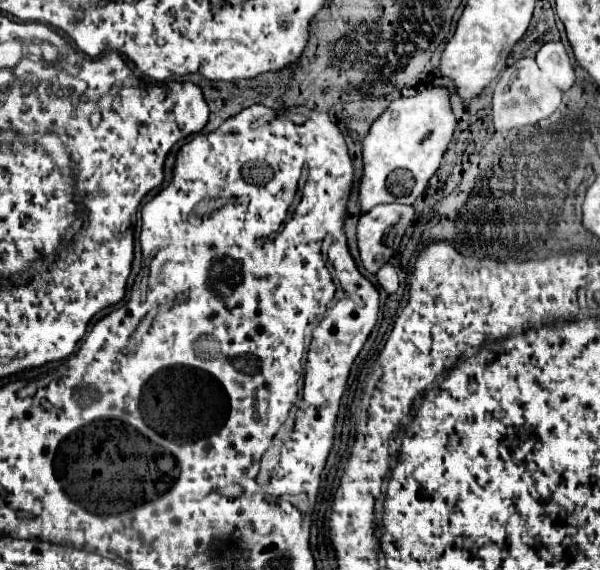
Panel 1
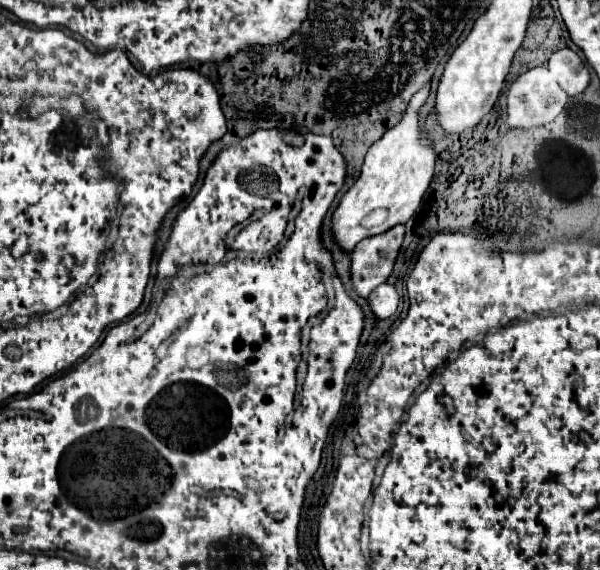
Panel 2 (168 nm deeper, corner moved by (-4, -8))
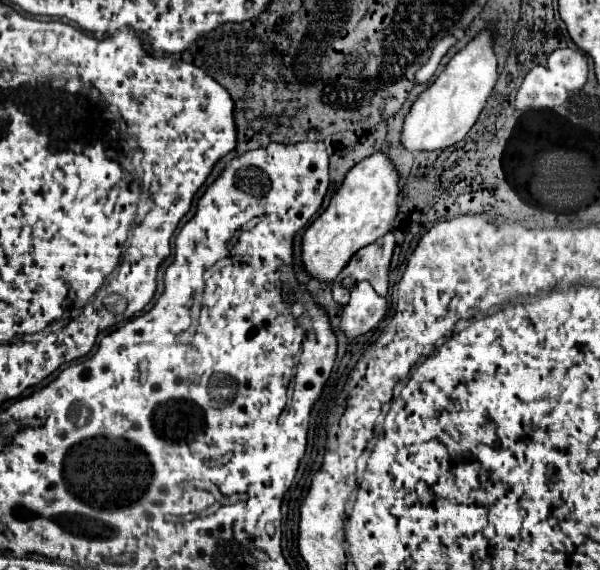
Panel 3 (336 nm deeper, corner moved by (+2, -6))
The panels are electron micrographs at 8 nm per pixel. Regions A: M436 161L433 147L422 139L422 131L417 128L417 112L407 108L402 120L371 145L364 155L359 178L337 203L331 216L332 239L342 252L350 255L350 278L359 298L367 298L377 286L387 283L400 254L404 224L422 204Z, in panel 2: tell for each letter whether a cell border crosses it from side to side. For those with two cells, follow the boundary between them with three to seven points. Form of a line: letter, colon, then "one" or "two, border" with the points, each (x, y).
A: two, border (403, 225), (398, 223), (387, 231), (365, 237), (350, 254)

